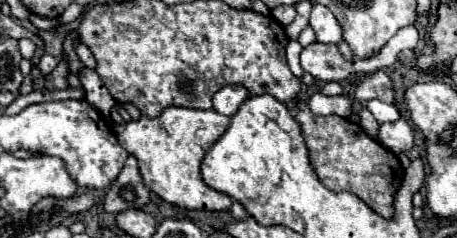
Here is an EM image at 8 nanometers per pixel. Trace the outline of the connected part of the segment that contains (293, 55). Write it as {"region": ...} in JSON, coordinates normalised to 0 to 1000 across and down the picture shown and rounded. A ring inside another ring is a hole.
{"region":[[[648,168],[630,176],[630,193],[626,193],[626,252],[630,252],[630,277],[635,277],[639,311],[652,319],[652,328],[661,328],[661,311],[665,311],[661,277],[656,277],[656,261],[652,261],[656,218],[661,218],[661,193],[656,193]]]}

